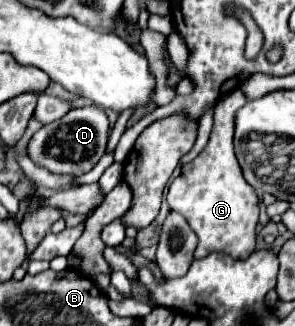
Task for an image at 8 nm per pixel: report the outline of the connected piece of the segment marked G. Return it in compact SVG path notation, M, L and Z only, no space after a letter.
M235 88L217 100L209 144L193 162L181 166L181 174L171 182L167 192L169 208L173 212L181 212L199 238L195 258L209 256L211 252L225 252L235 260L245 260L249 252L255 250L259 198L255 190L243 180L241 168L233 152L235 112L247 102L249 98L241 88Z

